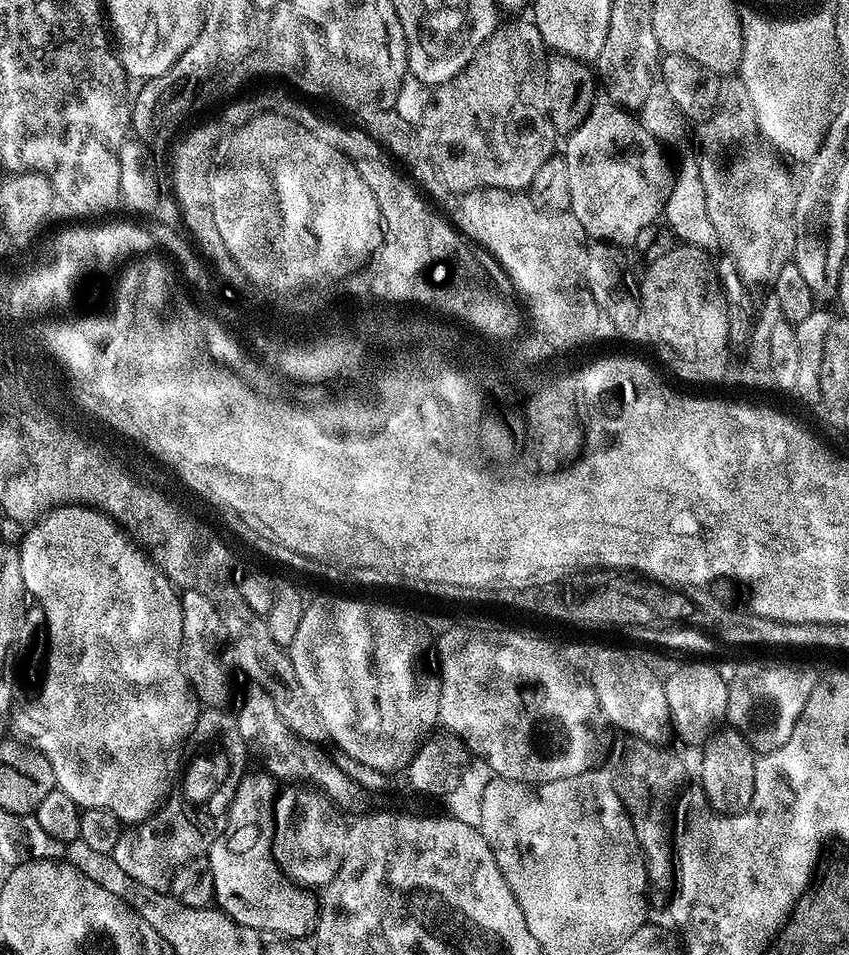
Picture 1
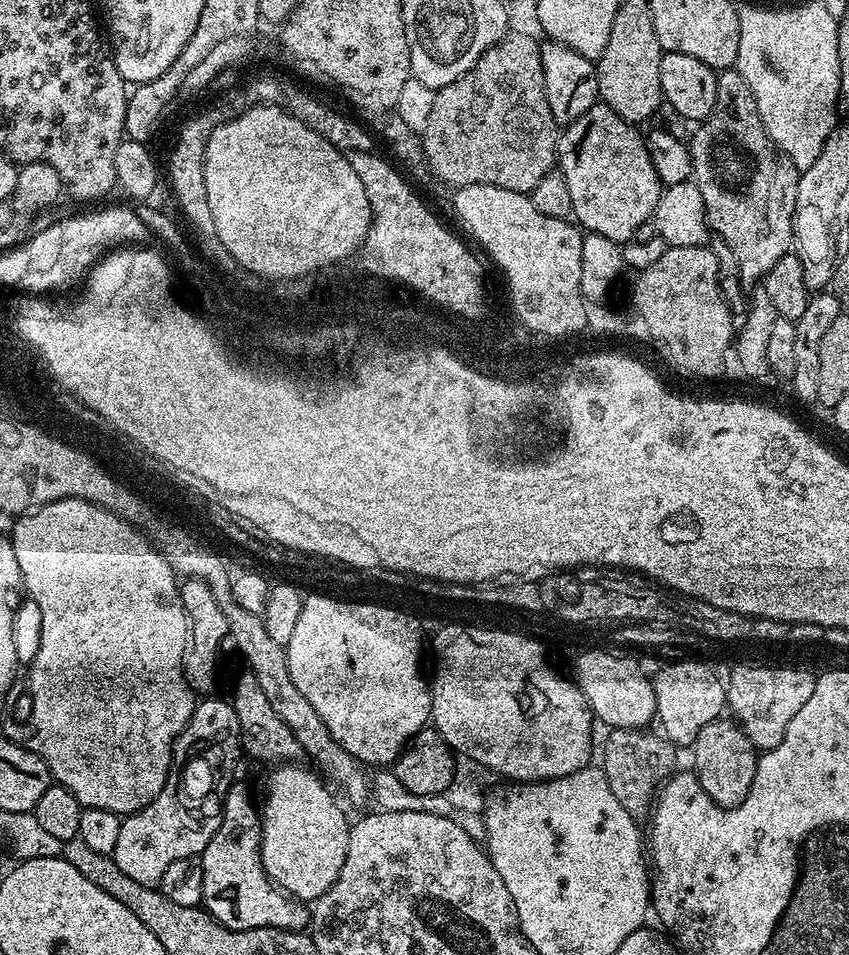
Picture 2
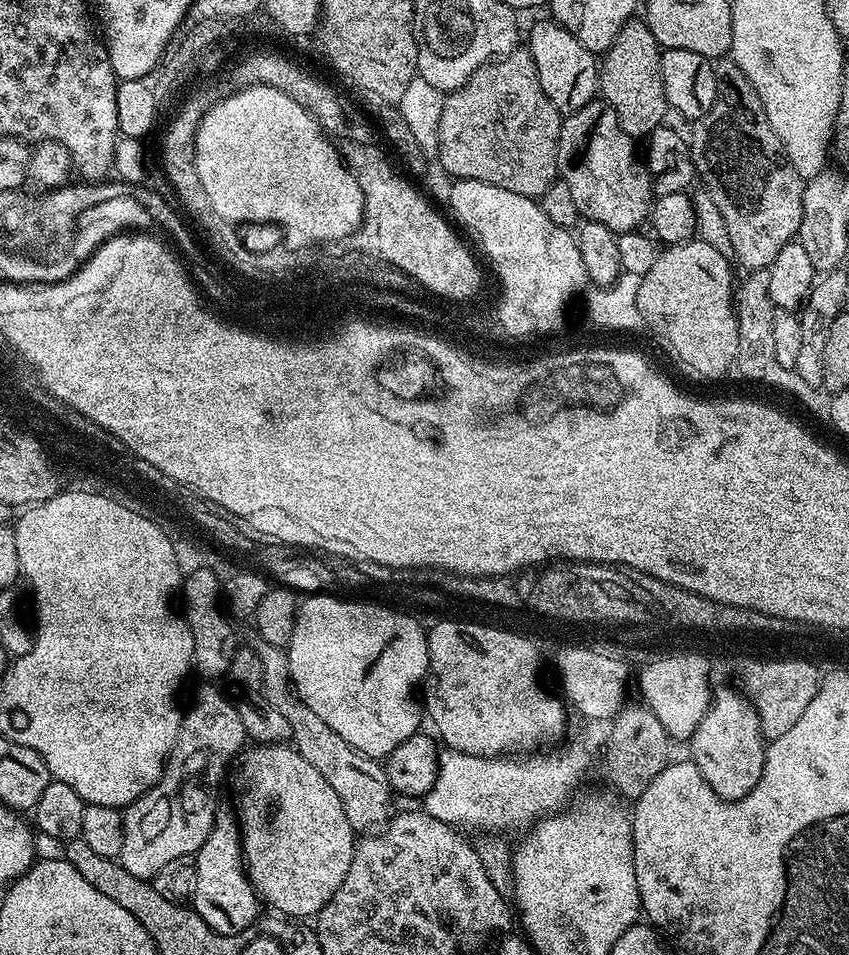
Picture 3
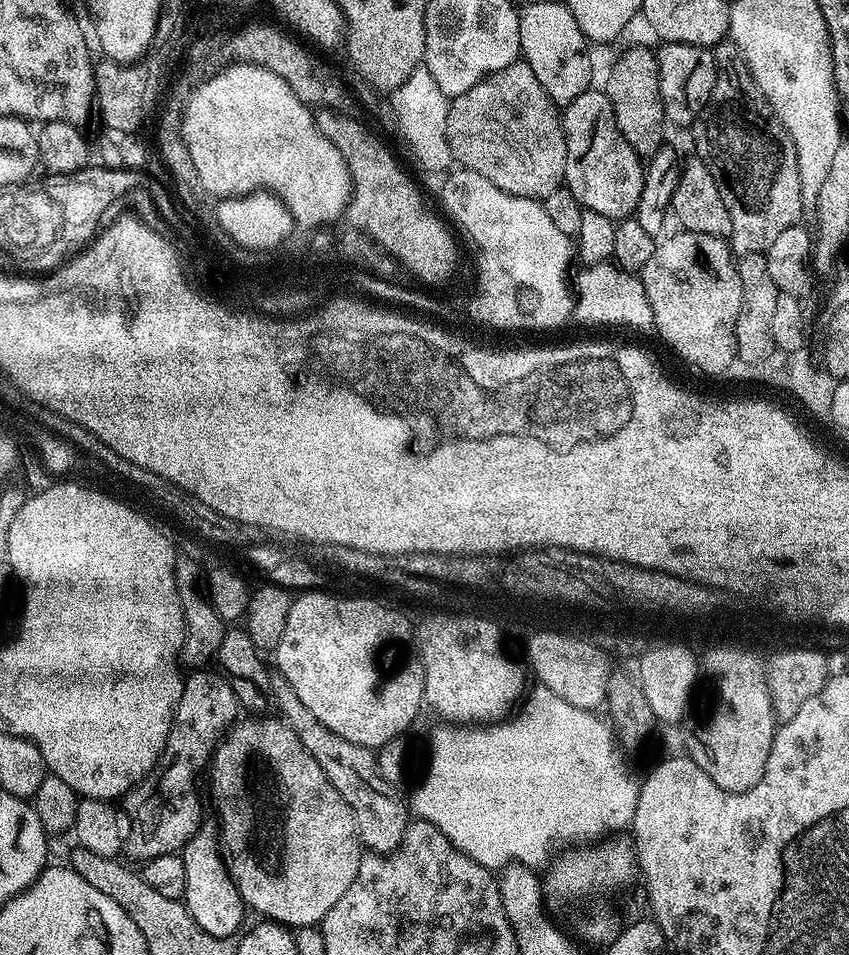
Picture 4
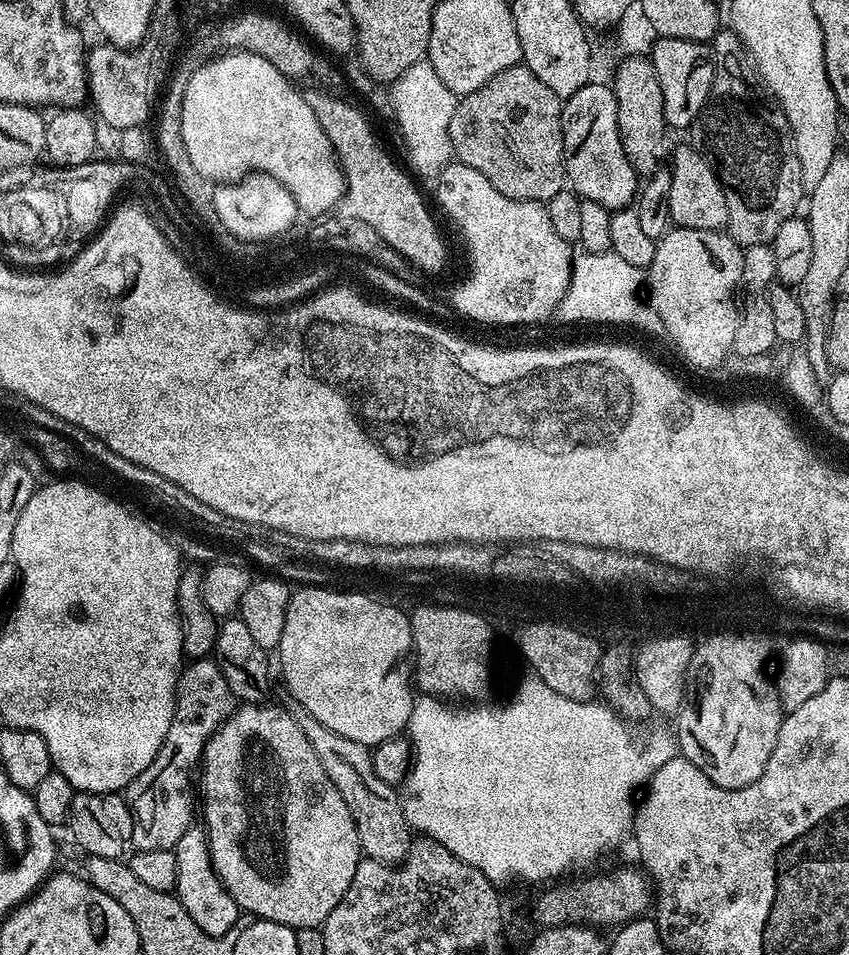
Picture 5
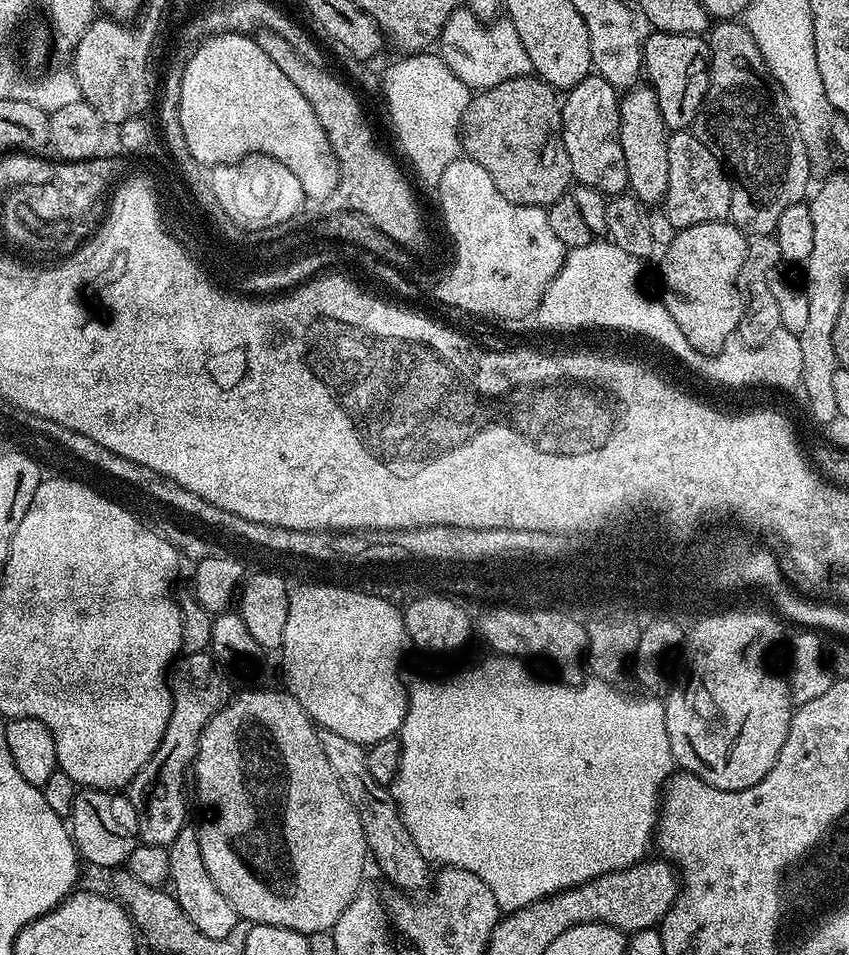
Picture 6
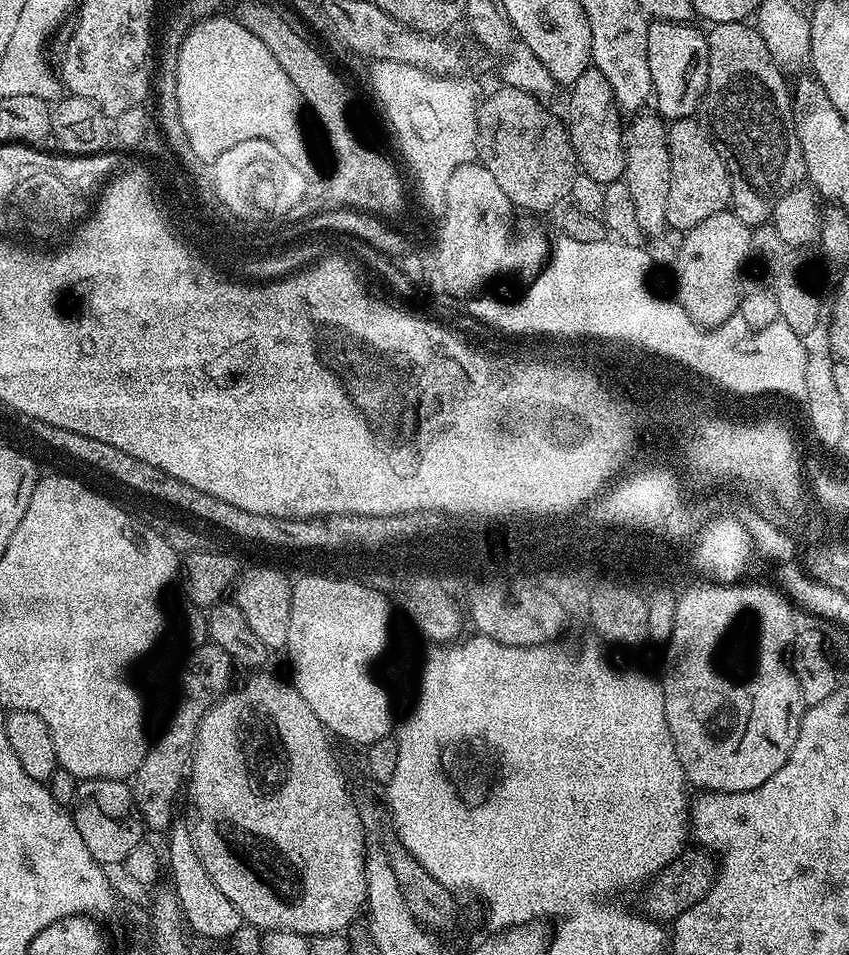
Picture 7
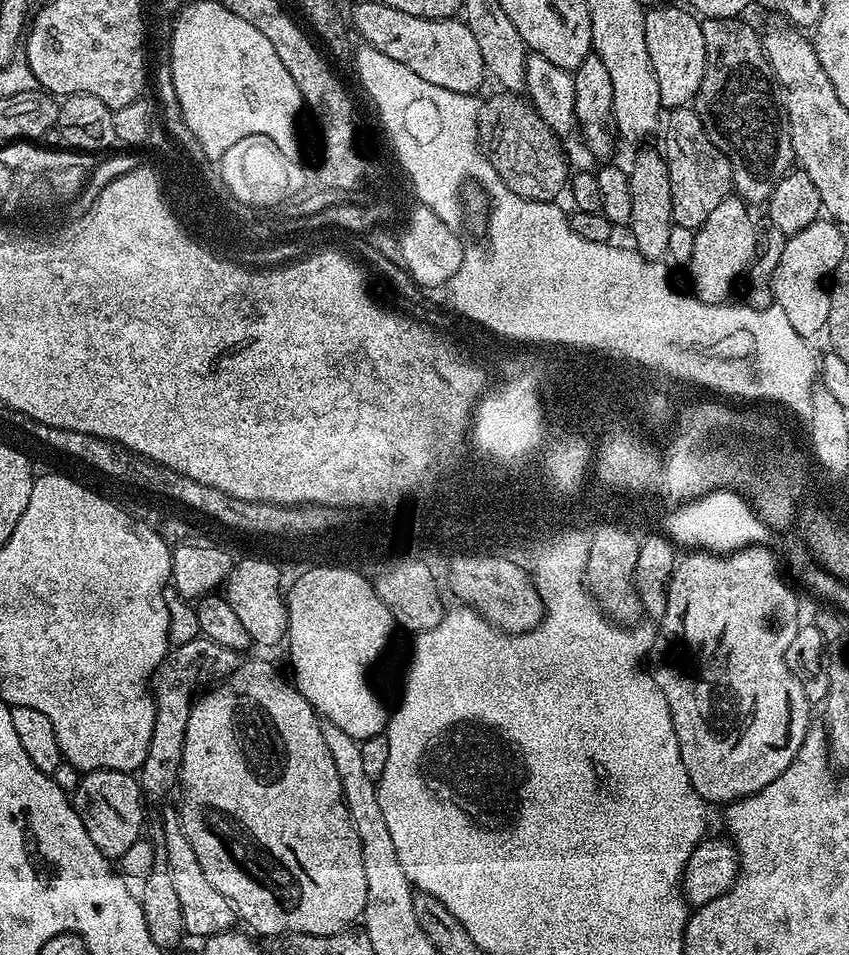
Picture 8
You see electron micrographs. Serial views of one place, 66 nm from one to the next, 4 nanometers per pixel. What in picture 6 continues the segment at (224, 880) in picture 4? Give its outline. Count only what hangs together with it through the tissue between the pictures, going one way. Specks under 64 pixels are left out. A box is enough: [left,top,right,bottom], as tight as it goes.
[167,826,238,938]

